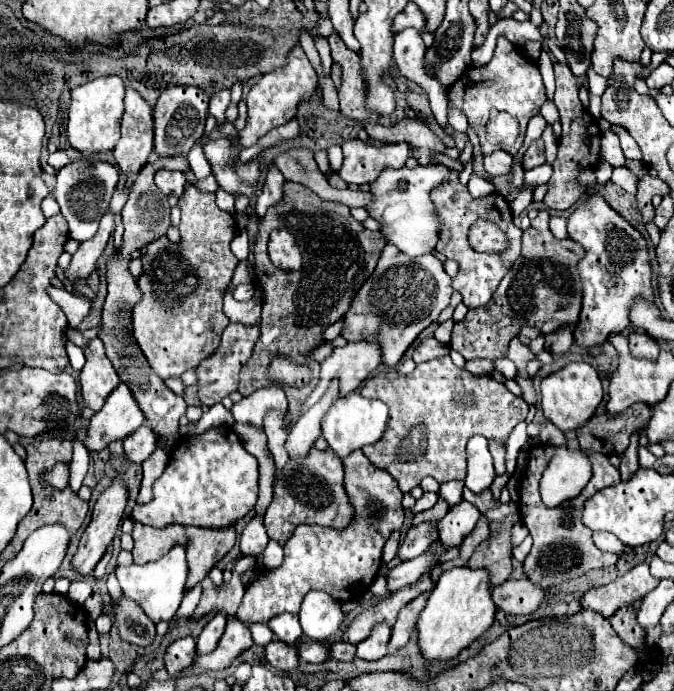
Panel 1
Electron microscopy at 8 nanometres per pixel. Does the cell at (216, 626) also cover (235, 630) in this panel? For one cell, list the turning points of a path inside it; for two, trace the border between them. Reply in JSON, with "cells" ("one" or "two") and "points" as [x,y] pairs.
{"cells":"two","points":[[197,655],[203,656],[216,649],[216,646],[220,643],[220,638],[224,635],[227,617]]}

